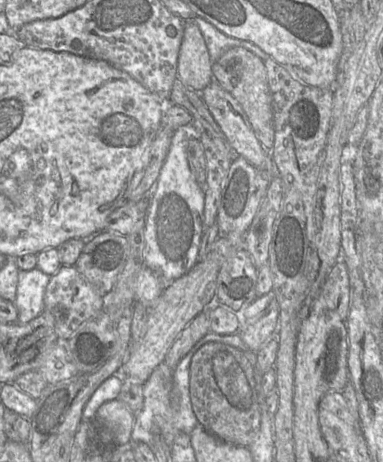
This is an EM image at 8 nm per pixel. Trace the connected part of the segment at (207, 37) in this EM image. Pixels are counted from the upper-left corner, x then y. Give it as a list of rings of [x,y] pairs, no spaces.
[[[194,16],[191,21],[199,27],[203,35],[212,64],[232,47],[243,47],[254,53],[263,61],[269,57],[269,55],[257,45],[249,41],[237,39],[224,34],[200,16]]]

